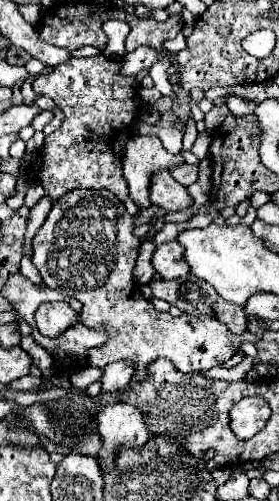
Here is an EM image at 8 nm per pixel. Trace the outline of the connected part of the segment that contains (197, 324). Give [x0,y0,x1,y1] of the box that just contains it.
[32,189,260,381]

